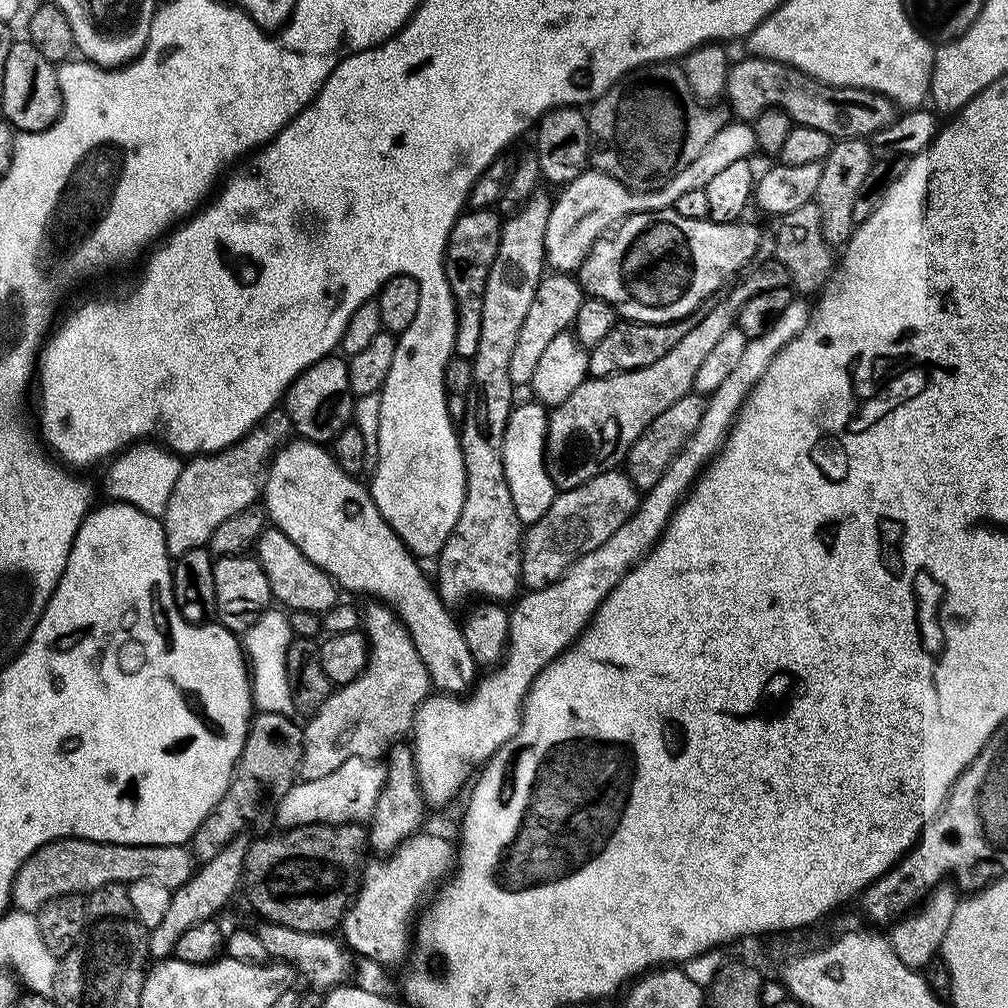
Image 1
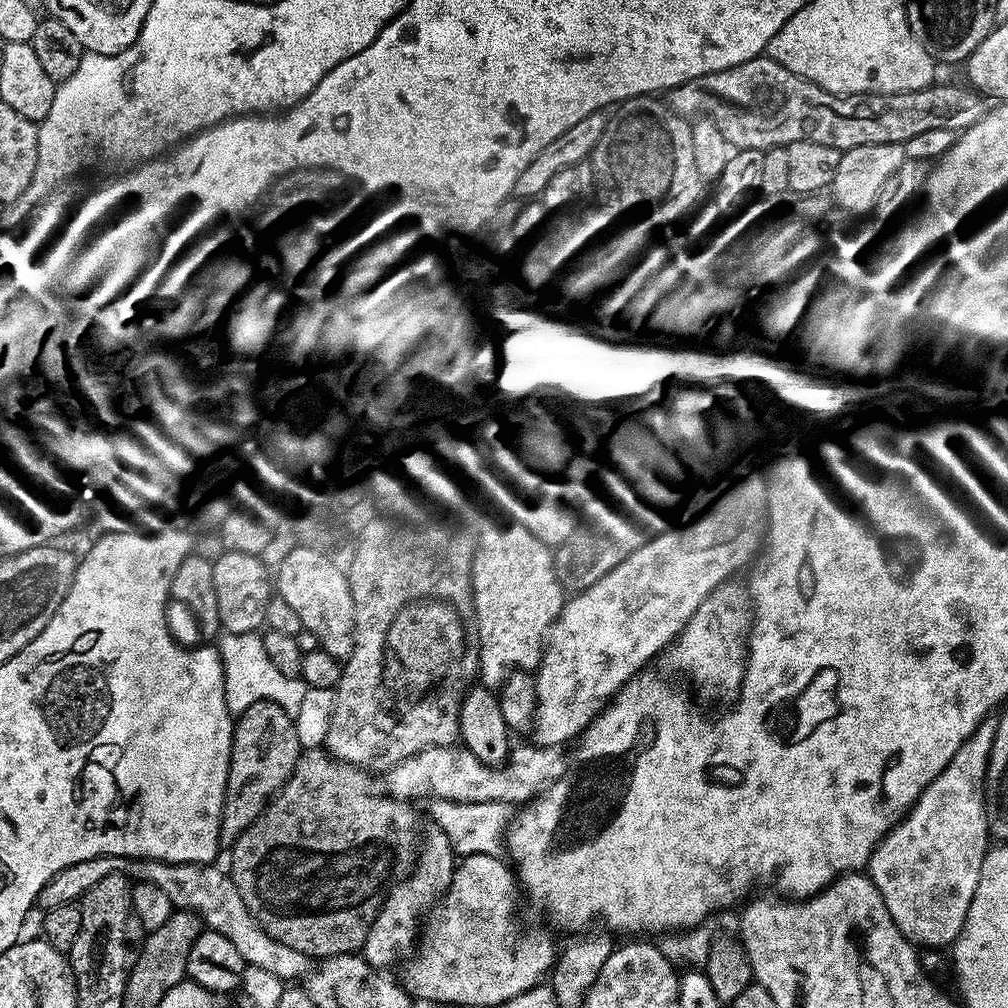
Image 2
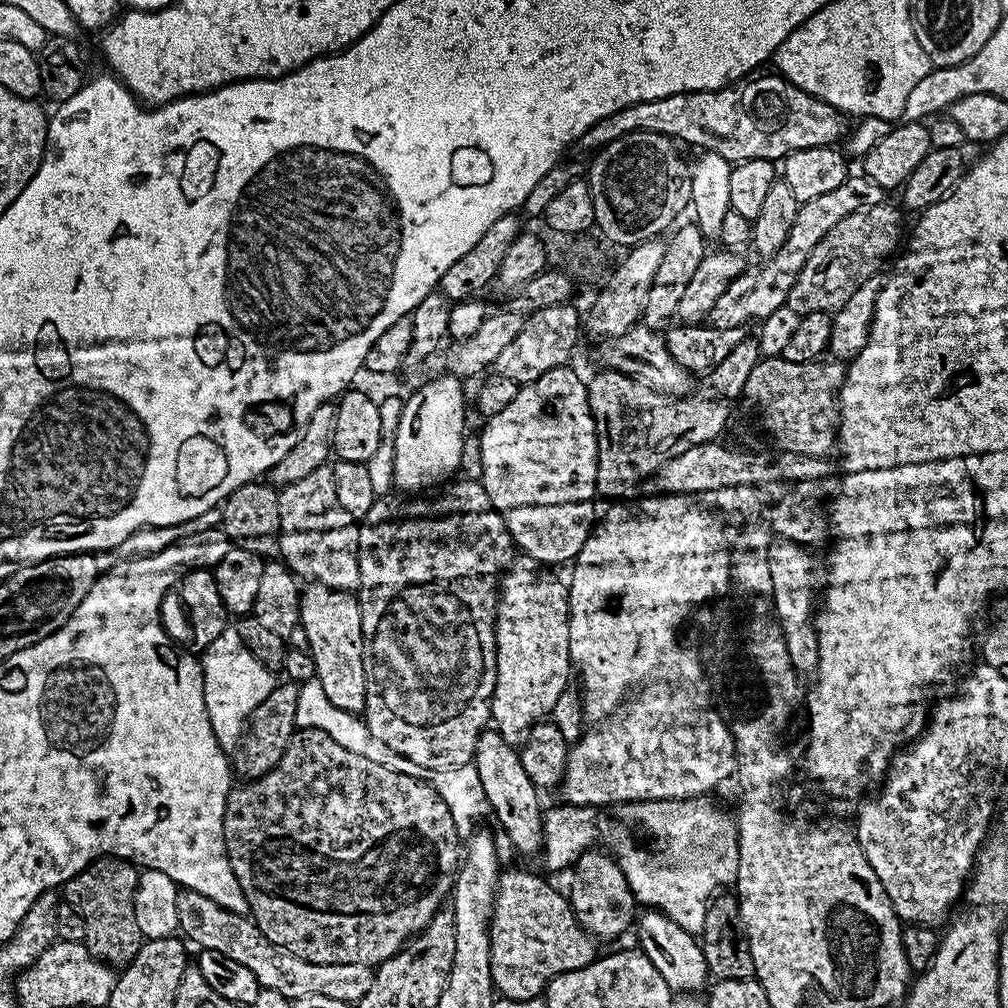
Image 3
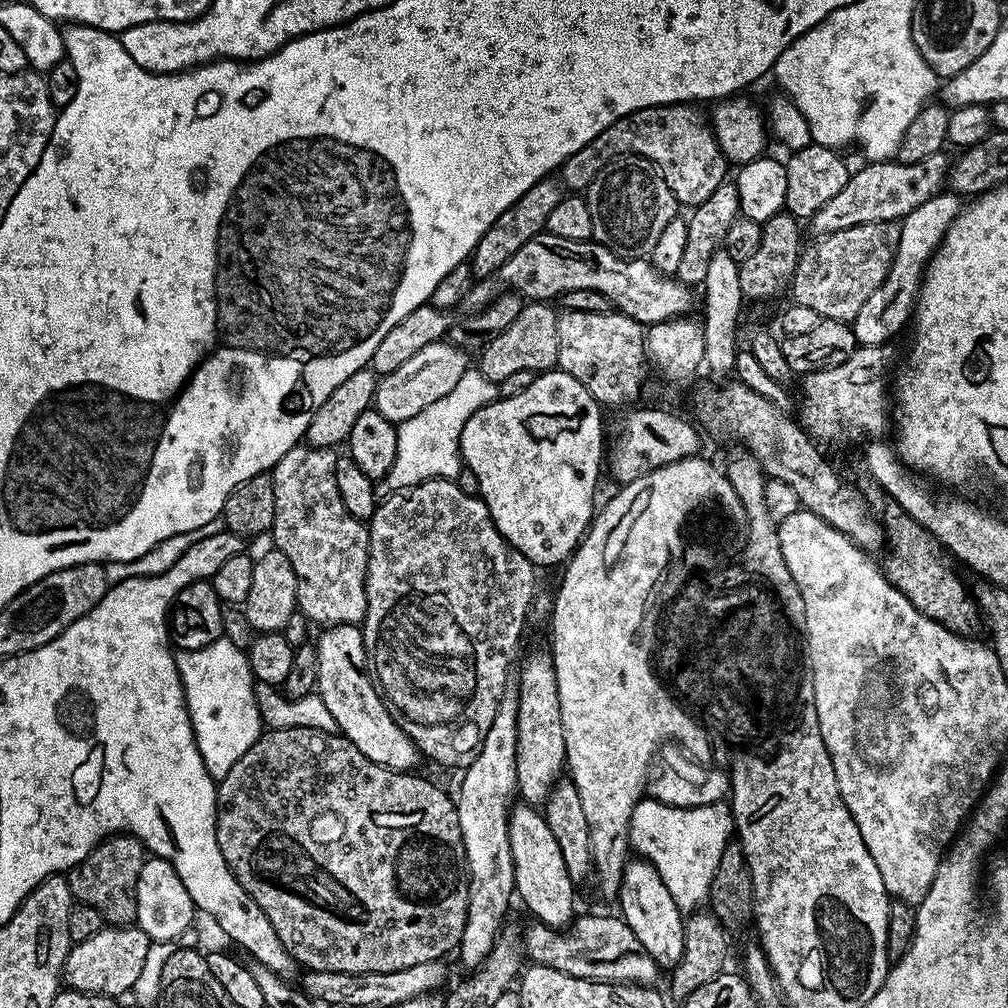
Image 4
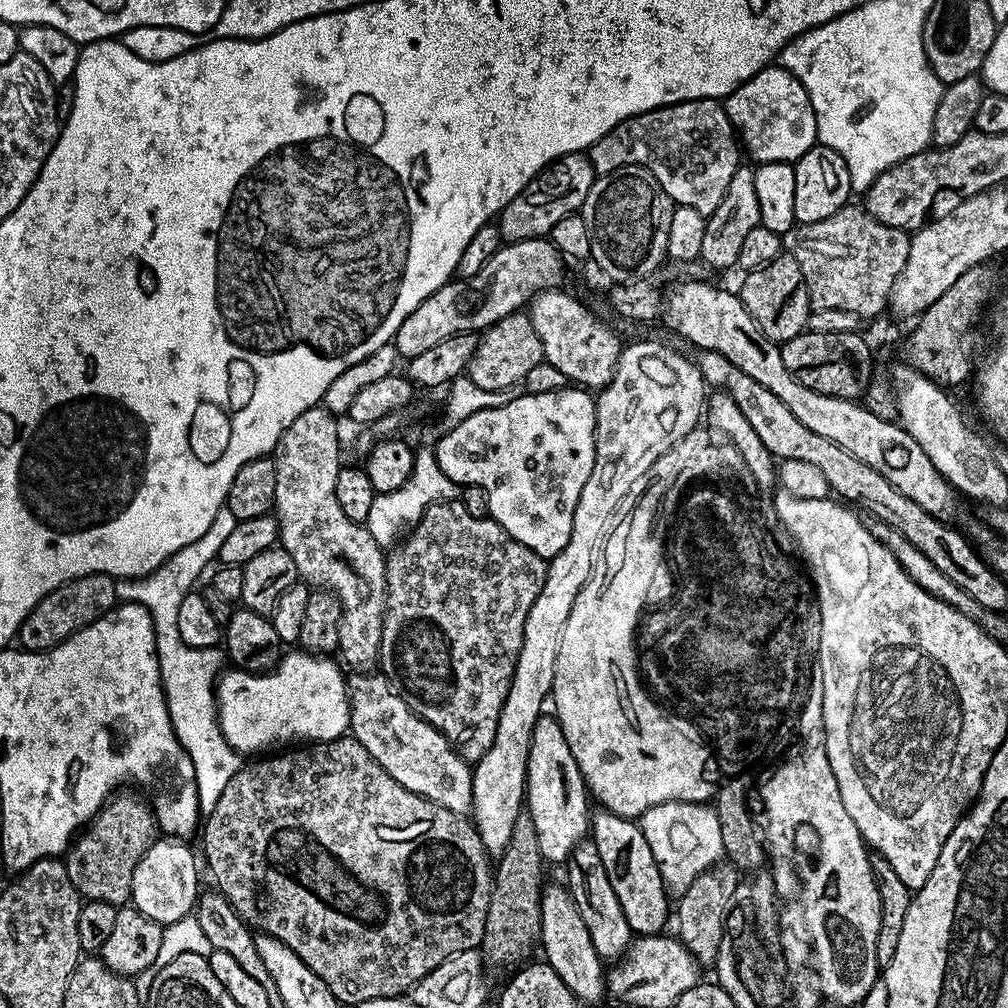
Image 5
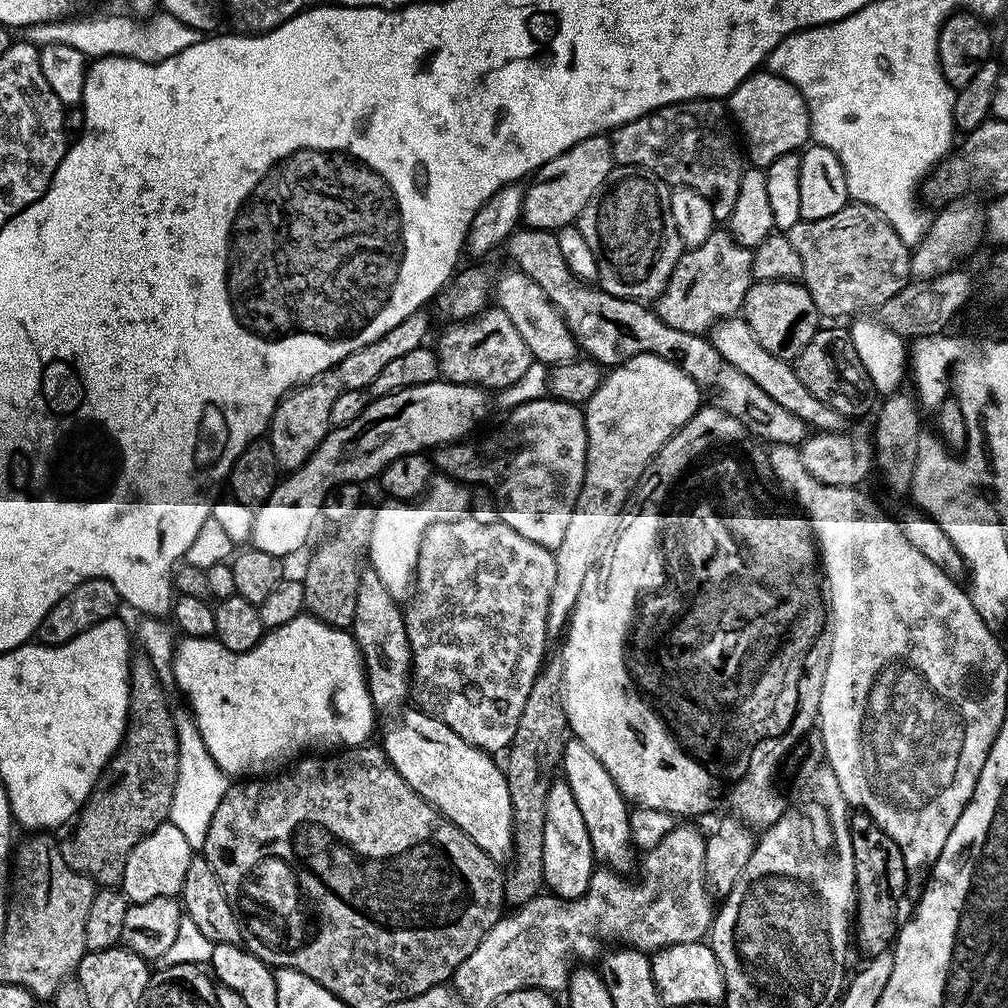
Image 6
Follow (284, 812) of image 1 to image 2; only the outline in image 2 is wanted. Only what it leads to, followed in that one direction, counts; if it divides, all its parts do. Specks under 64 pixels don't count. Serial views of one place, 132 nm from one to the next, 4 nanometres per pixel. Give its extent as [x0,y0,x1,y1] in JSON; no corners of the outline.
[383,744,566,806]

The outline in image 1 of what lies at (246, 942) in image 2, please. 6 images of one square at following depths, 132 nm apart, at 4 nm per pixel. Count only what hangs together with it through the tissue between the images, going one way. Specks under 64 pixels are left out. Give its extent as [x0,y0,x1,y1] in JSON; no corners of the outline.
[12,836,194,913]

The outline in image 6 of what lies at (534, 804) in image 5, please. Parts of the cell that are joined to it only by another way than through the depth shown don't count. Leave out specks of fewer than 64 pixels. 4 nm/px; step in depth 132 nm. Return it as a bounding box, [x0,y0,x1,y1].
[542,778,594,900]

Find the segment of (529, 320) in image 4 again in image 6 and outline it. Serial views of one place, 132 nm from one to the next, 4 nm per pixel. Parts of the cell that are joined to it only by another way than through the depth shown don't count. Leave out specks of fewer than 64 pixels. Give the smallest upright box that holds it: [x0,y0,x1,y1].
[434,306,533,390]

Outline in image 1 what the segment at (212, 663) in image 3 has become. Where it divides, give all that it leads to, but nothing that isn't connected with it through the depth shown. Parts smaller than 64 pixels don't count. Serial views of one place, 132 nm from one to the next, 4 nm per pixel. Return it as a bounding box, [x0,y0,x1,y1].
[242,610,294,716]

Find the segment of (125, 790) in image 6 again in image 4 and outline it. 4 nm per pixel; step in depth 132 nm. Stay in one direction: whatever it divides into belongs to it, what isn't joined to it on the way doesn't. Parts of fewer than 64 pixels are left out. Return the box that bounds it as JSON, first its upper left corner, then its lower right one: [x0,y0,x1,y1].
[68,834,146,926]

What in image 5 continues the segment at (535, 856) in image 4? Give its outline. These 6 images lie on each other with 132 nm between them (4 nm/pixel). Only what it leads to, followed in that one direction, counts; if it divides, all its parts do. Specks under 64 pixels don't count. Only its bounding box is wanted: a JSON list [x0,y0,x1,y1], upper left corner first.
[539,883,606,1006]

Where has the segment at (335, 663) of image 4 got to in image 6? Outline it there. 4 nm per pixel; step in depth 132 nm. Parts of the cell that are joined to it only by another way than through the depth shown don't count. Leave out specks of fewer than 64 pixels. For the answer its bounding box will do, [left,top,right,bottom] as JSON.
[382,710,514,862]

